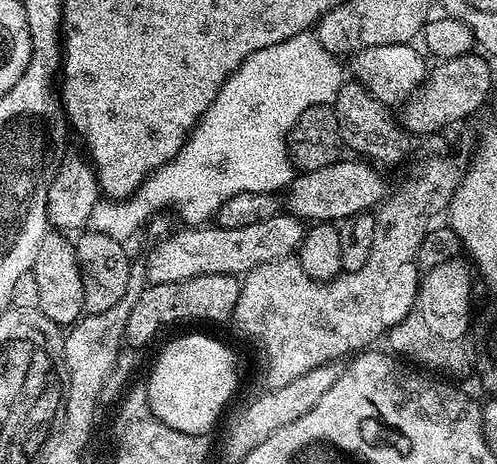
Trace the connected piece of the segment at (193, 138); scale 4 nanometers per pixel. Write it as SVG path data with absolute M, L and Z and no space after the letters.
M308 31L293 35L293 39L285 39L285 43L273 43L273 47L265 47L261 51L257 51L253 55L249 55L249 59L245 59L245 63L241 63L241 67L237 67L237 71L233 71L233 75L229 75L229 79L219 89L217 99L213 99L213 103L205 111L205 115L195 125L194 129L187 134L187 141L181 147L181 151L177 151L177 155L169 163L165 163L155 172L150 173L143 181L143 186L137 190L131 197L126 198L122 203L112 203L107 199L100 199L93 207L93 215L89 222L89 229L92 233L104 233L113 239L124 243L130 242L130 237L138 231L139 228L146 226L148 222L156 216L158 209L167 209L172 205L177 209L181 216L184 217L186 224L191 227L203 227L208 224L207 221L218 214L221 203L225 203L227 199L233 199L233 195L241 195L245 191L261 191L262 193L278 194L280 191L286 190L291 184L293 178L293 164L291 157L287 153L287 136L293 127L293 123L297 123L297 119L301 119L301 111L309 111L309 107L314 105L331 105L335 96L345 82L343 69L339 66L340 58L334 53L325 51L325 47L319 42L318 36L314 32Z

